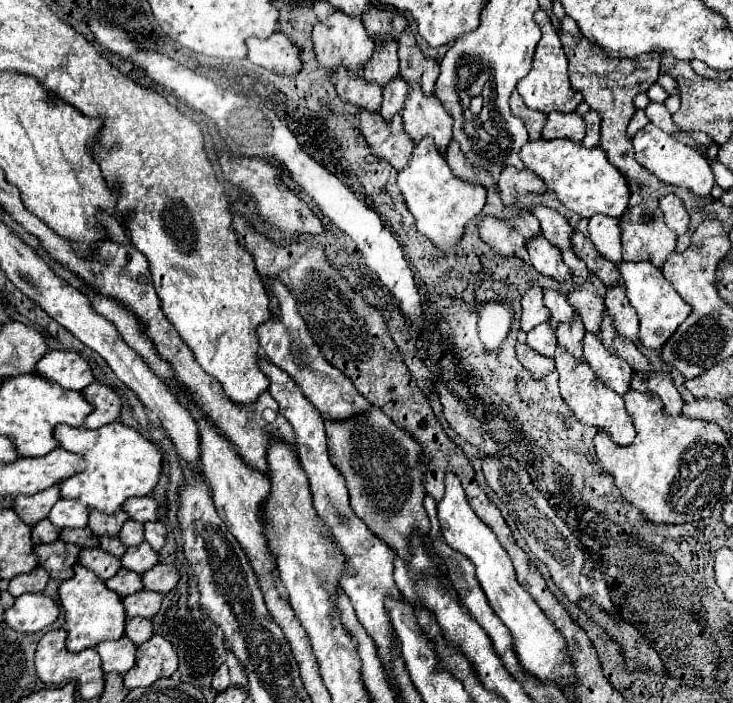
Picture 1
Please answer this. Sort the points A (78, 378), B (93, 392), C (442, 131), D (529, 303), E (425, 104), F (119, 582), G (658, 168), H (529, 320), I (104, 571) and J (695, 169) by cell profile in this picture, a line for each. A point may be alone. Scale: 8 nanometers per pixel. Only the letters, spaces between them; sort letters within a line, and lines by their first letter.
A
B
C E
D H
F
G J
I

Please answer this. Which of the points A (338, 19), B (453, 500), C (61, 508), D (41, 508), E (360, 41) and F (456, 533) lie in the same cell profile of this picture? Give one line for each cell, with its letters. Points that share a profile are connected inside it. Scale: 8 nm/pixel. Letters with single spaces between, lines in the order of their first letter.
A E
B F
C
D

